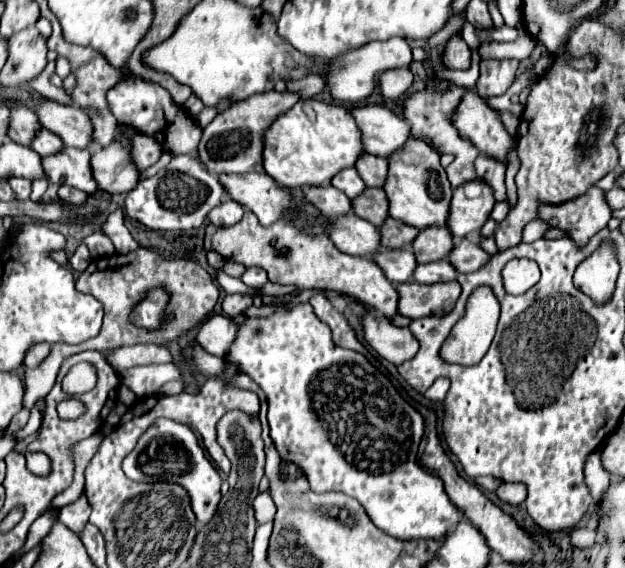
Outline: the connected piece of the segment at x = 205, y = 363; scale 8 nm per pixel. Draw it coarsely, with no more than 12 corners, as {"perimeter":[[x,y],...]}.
{"perimeter":[[194,349],[194,361],[208,377],[218,375],[224,367],[220,357]]}

